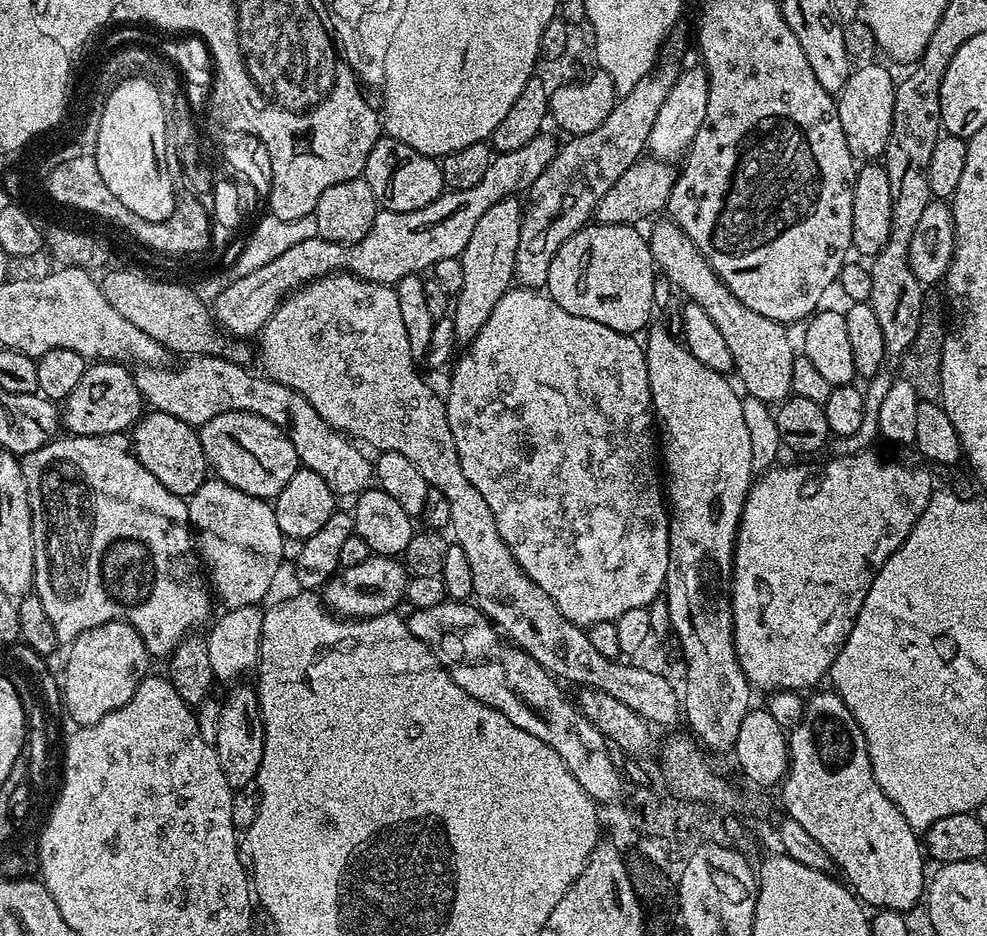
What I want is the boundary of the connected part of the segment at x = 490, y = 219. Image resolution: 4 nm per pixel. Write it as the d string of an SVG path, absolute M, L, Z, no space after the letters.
M507 196L502 202L494 202L482 218L478 218L478 226L474 226L474 234L470 234L470 242L466 242L466 250L462 250L459 260L462 262L462 290L455 293L454 307L451 309L450 317L454 324L454 334L457 341L471 342L486 326L486 318L490 318L490 313L494 311L494 306L498 306L498 298L506 294L509 288L513 287L516 274L516 255L518 254L518 234L522 226L522 204L516 196Z

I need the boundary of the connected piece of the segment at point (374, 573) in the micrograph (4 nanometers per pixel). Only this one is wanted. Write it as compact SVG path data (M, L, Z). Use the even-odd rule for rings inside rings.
M370 554L366 562L341 568L328 579L322 589L322 600L337 617L369 620L371 616L381 616L393 611L397 607L395 604L405 599L409 579L409 573L399 559Z

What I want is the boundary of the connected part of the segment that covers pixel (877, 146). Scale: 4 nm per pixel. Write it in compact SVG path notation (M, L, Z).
M880 62L861 64L848 73L846 86L838 94L836 109L853 156L862 160L876 160L886 151L894 118L896 85L897 81Z

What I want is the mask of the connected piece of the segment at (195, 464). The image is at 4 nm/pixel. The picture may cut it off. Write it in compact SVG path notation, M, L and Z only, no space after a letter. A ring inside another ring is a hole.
M148 410L136 421L130 432L132 451L138 462L166 486L175 496L190 497L209 479L208 459L202 450L199 431L193 425L174 418L174 414L162 414Z

